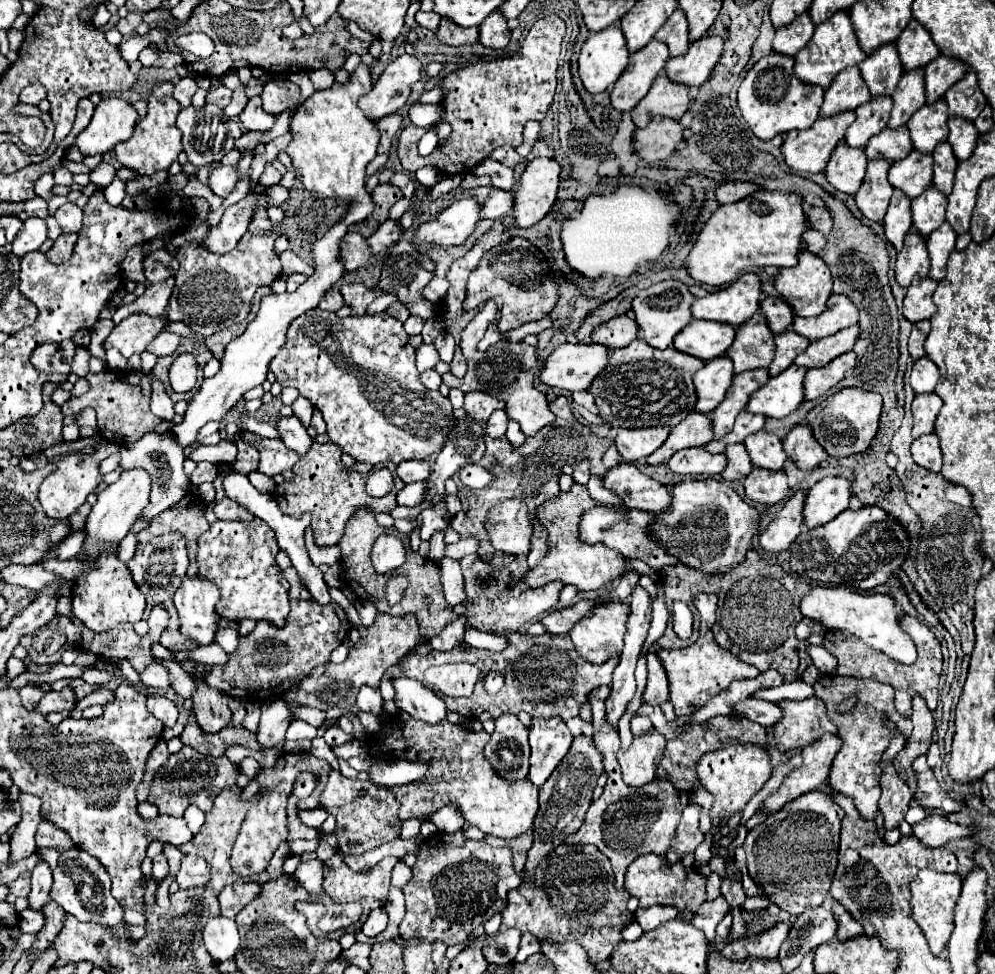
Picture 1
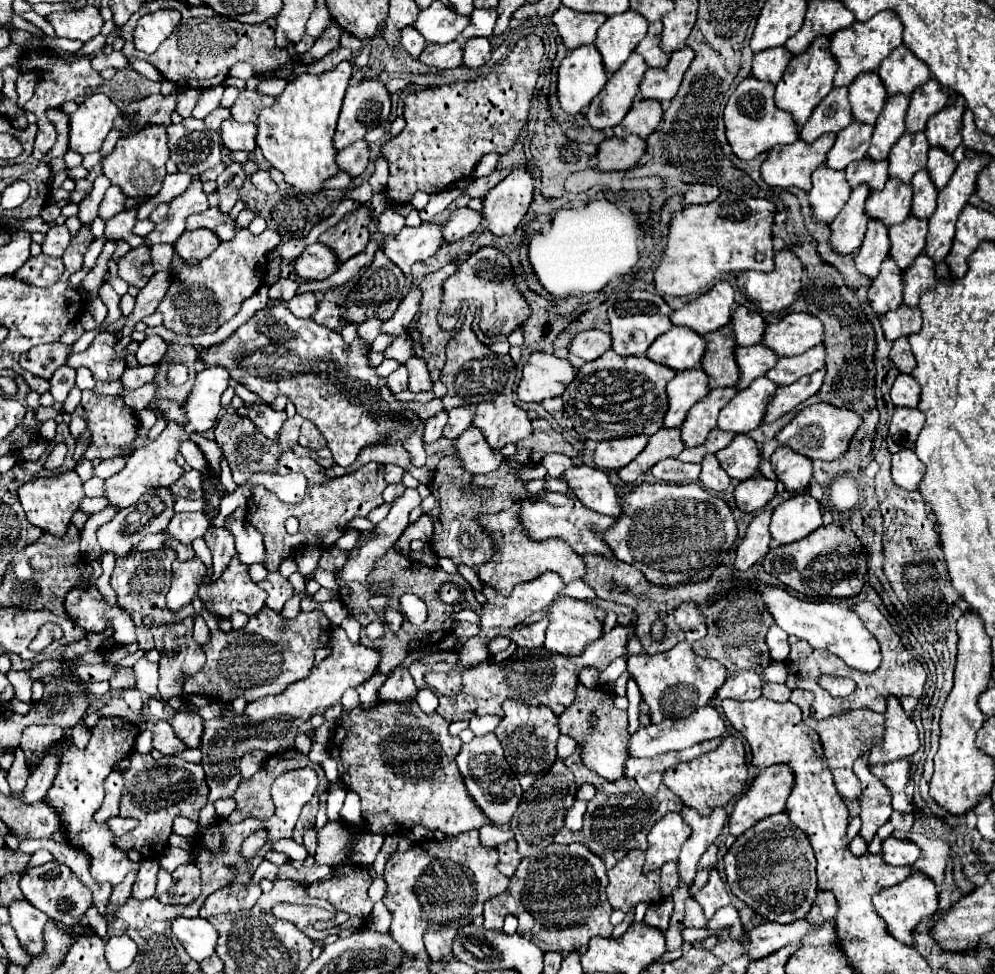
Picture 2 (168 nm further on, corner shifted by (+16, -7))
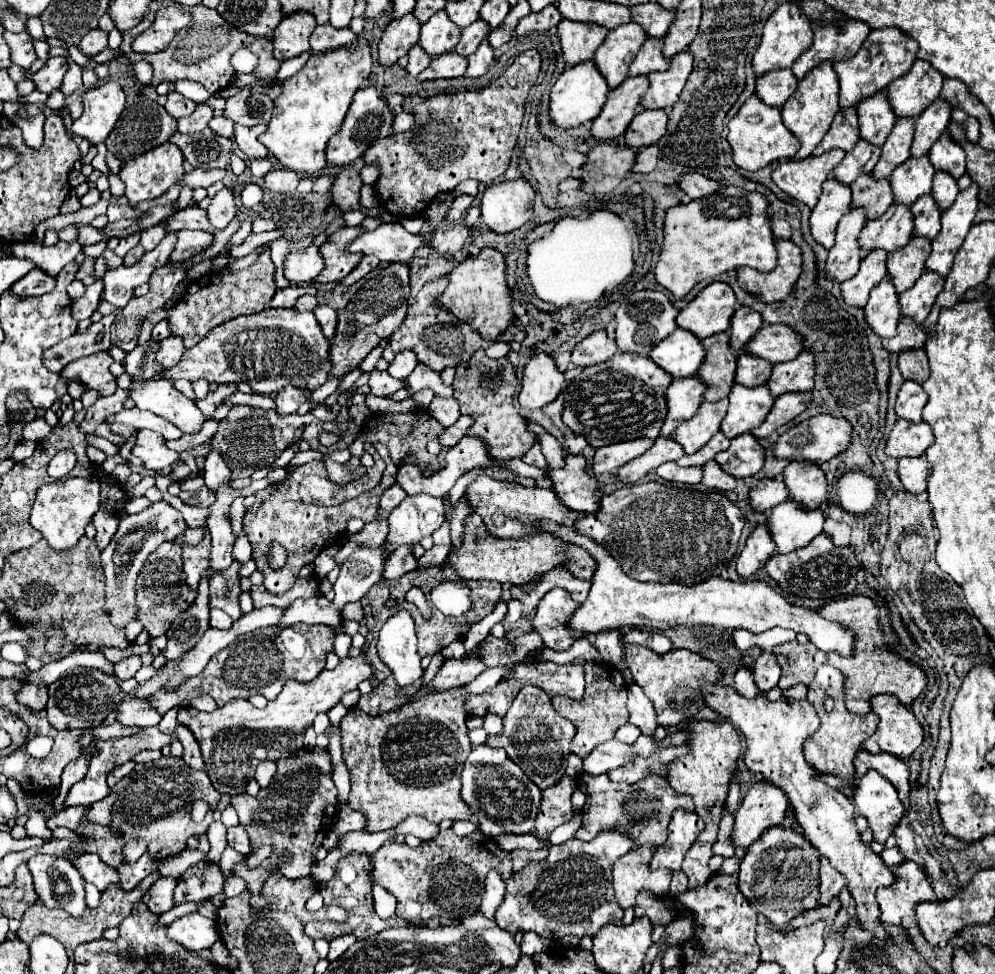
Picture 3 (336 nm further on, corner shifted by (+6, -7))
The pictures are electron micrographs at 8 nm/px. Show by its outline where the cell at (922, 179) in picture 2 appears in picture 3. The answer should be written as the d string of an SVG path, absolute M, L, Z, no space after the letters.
M922 196L912 204L912 216L914 216L914 232L912 236L934 240L934 236L940 230L940 210L936 208L932 196Z

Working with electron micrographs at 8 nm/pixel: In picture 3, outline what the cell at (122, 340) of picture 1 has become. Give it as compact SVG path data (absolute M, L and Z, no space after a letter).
M98 352L68 364L60 376L66 384L80 382L88 390L96 390L100 396L110 396L116 390L116 378L110 374L112 358L108 352Z

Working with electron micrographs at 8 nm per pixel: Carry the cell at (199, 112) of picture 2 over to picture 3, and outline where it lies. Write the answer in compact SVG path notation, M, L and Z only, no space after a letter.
M198 104L190 116L178 118L178 132L180 134L196 134L208 126L210 118L212 118L212 108Z

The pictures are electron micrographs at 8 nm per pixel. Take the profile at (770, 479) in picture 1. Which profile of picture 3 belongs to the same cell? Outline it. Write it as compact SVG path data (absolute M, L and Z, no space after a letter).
M780 478L760 480L750 490L750 504L756 512L768 512L770 508L788 500L788 488Z

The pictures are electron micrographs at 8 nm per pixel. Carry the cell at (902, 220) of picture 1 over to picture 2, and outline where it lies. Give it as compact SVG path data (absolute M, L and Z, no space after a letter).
M870 220L864 242L862 242L862 246L858 248L858 254L856 254L858 272L862 276L874 280L880 272L882 260L888 256L890 246L892 244L888 240L888 228L884 228L884 224L880 224L878 220Z

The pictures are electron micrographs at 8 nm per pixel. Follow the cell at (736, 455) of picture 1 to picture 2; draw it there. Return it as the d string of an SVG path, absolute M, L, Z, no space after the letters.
M708 454L704 456L702 460L702 472L700 472L700 484L708 490L714 490L714 492L722 492L730 486L730 478L728 474L720 468L718 460L714 454Z

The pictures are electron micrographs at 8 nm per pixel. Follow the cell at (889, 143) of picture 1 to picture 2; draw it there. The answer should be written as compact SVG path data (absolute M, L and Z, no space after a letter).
M856 160L856 164L848 164L846 168L846 180L852 188L866 182L872 190L884 188L888 180L888 160Z

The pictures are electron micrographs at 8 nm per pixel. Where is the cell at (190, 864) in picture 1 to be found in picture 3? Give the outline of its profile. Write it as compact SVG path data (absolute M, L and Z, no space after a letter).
M198 862L190 866L178 880L174 890L176 904L208 900L222 892L222 872L210 862Z

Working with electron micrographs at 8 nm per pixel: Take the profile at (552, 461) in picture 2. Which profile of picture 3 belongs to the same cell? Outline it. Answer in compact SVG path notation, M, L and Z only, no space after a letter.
M528 422L528 430L536 434L536 440L538 440L540 446L542 446L542 454L546 456L546 460L550 462L550 466L552 466L552 468L562 468L564 450L562 450L560 442L558 442L552 434L544 432L544 428L538 426L538 424L534 424L534 422Z

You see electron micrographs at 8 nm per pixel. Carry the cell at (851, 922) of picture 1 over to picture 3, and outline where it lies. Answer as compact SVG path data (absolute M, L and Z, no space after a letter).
M820 856L820 904L828 904L834 896L838 896L844 884L846 878L836 872L824 856Z

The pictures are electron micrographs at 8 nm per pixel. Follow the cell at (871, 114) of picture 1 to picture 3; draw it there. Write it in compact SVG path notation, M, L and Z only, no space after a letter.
M860 140L854 150L850 150L844 160L834 168L834 178L842 184L852 184L860 174L870 174L880 158L880 148Z

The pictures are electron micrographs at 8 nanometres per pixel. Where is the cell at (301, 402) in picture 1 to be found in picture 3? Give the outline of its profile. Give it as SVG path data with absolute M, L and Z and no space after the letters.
M232 406L228 416L220 420L218 430L212 436L208 448L216 448L216 452L222 452L222 456L226 456L226 464L230 464L234 478L250 478L254 470L270 466L290 446L296 430L302 426L308 426L312 420L314 416L310 412L304 416L300 414L278 416L274 410L262 410L252 406Z

